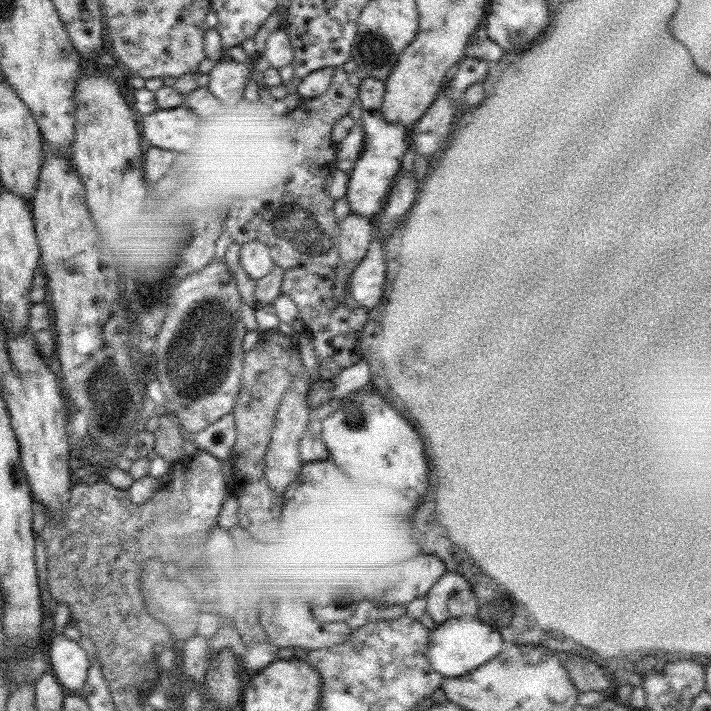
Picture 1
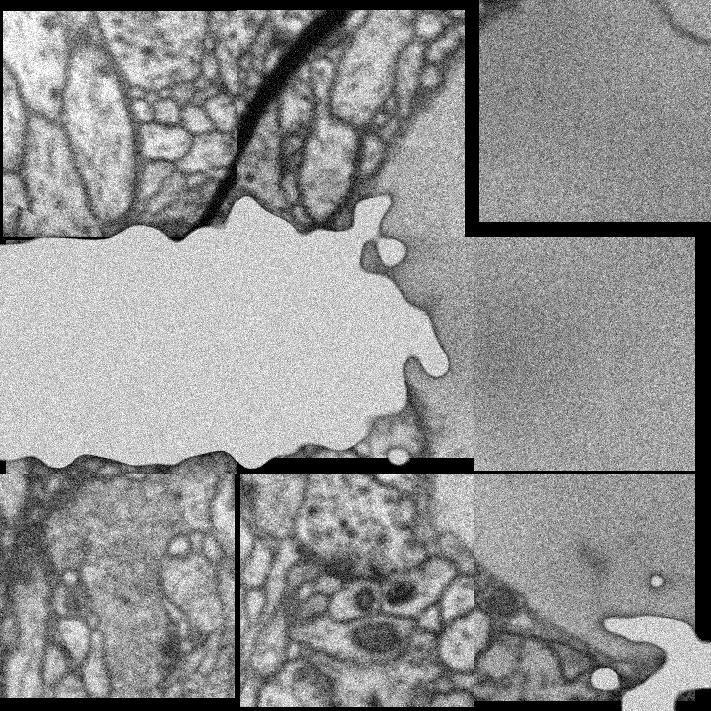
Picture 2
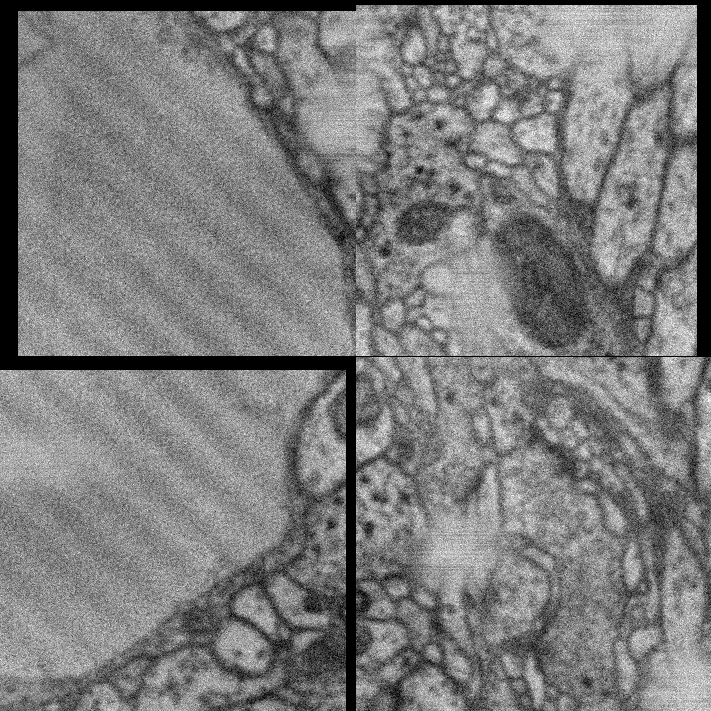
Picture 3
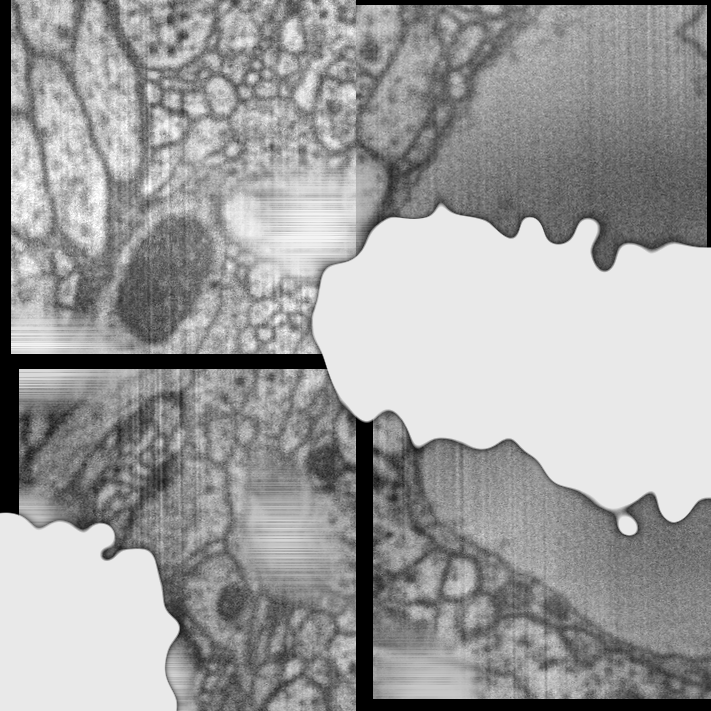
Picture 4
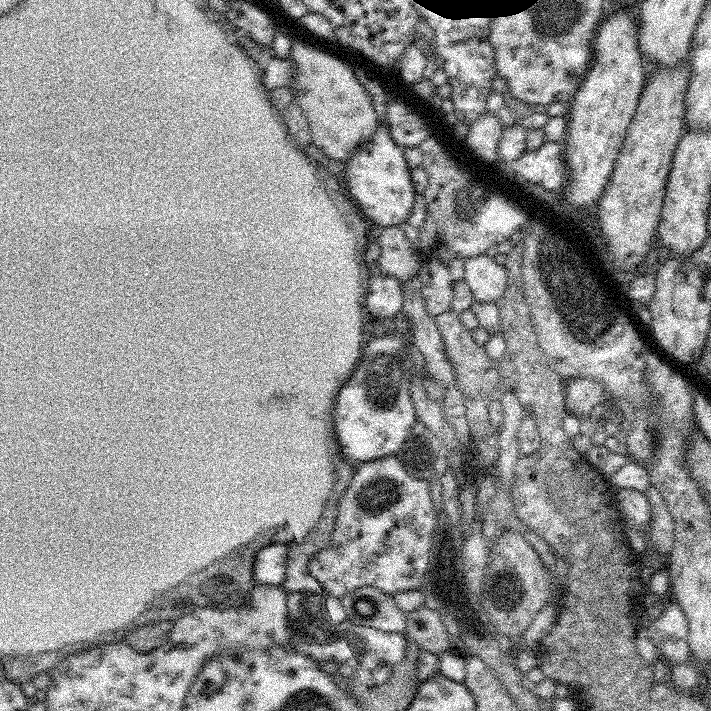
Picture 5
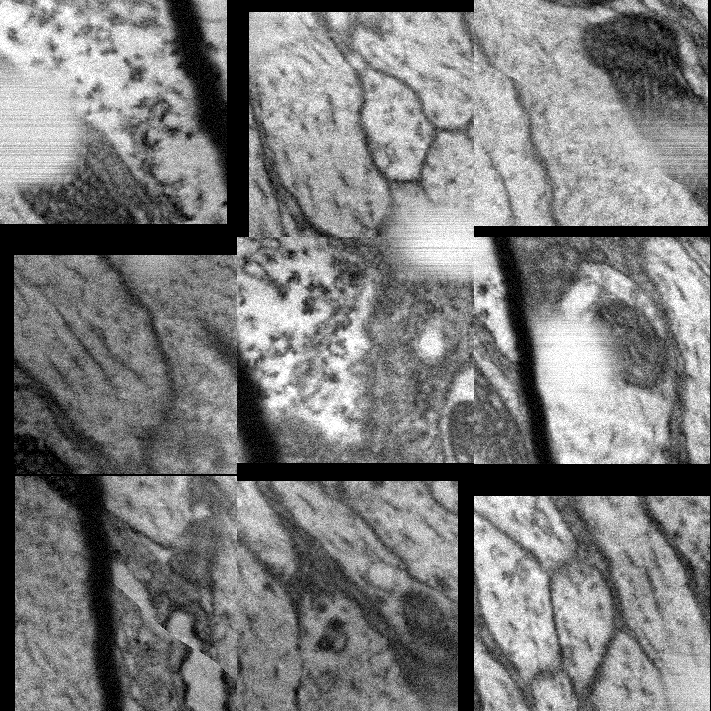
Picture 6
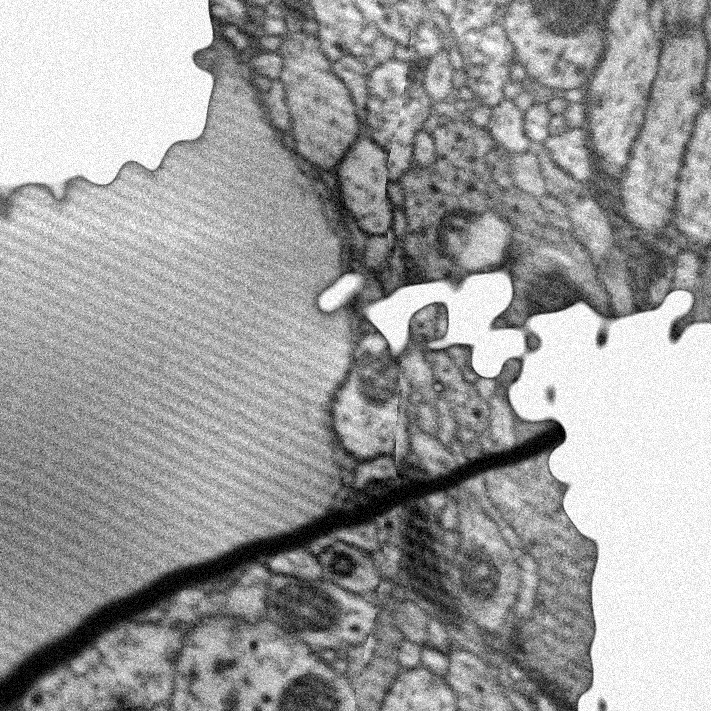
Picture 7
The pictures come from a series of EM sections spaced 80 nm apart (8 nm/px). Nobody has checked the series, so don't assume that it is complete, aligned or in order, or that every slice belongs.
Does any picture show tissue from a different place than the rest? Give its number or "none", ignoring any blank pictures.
6

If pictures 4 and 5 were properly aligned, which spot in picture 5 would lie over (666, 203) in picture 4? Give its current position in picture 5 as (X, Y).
(41, 176)

